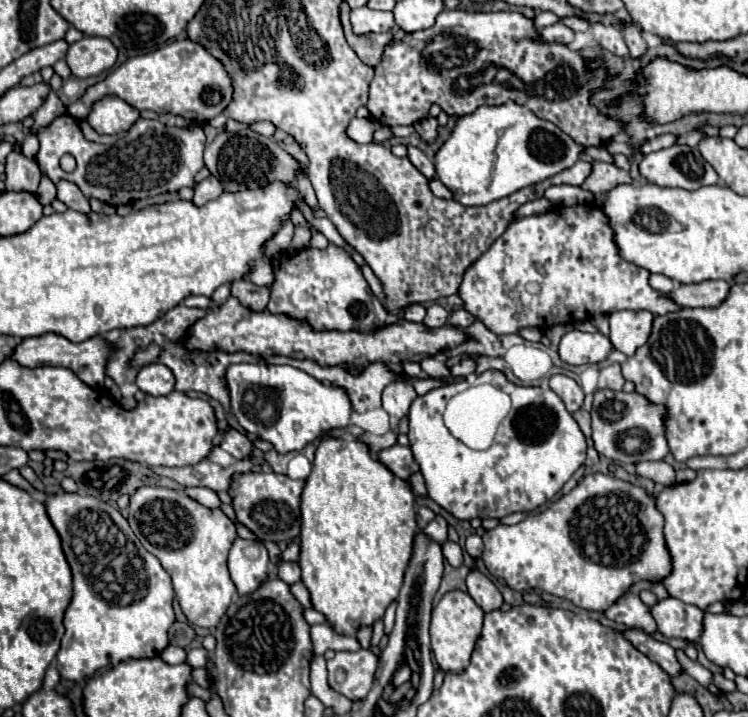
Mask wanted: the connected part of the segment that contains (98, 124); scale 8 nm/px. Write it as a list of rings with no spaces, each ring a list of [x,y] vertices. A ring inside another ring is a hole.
[[[104,96],[92,104],[88,114],[88,124],[98,134],[122,134],[132,128],[140,118],[140,112],[118,96]]]

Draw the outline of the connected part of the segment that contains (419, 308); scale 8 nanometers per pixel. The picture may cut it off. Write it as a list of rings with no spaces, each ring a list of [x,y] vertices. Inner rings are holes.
[[[410,304],[406,310],[404,310],[404,318],[408,322],[422,322],[426,316],[426,308],[422,304]]]

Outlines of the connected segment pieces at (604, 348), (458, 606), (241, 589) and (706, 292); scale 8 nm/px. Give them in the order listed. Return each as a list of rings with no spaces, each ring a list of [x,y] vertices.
[[[570,330],[560,340],[560,358],[566,364],[582,366],[582,364],[600,364],[612,352],[612,342],[600,332],[580,332]]]
[[[448,592],[442,596],[438,606],[432,610],[432,624],[430,624],[430,638],[432,638],[432,652],[438,662],[438,668],[448,674],[456,672],[462,674],[472,658],[476,642],[482,634],[484,612],[482,608],[470,598],[466,592]]]
[[[236,538],[228,554],[228,570],[238,588],[238,594],[254,592],[268,576],[268,552],[258,540]]]
[[[706,280],[702,284],[682,284],[670,298],[682,308],[718,308],[730,294],[732,284],[726,280]]]

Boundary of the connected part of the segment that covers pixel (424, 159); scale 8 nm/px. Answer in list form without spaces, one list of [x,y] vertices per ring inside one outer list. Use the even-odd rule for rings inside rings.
[[[408,146],[408,160],[428,178],[428,180],[434,180],[436,178],[436,168],[434,168],[434,162],[418,148],[414,146]]]

